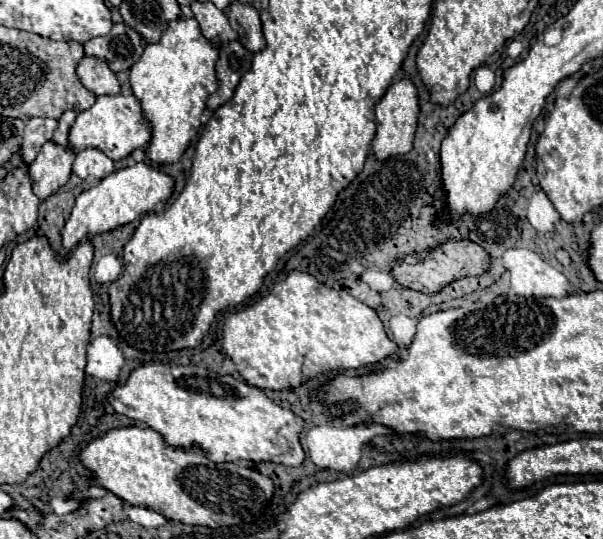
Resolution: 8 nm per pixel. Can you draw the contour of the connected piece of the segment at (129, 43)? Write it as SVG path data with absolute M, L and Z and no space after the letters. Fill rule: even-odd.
M124 23L114 25L108 35L94 37L84 43L84 53L88 57L104 59L114 73L128 71L134 63L138 63L142 51L144 43L140 35Z

